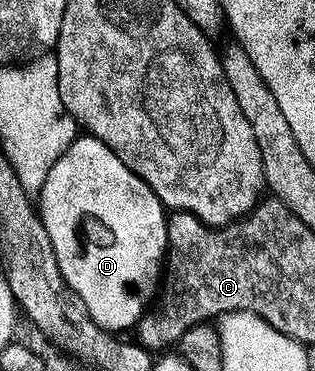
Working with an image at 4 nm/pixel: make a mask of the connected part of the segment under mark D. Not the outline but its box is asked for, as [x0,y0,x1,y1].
[38,134,168,334]

